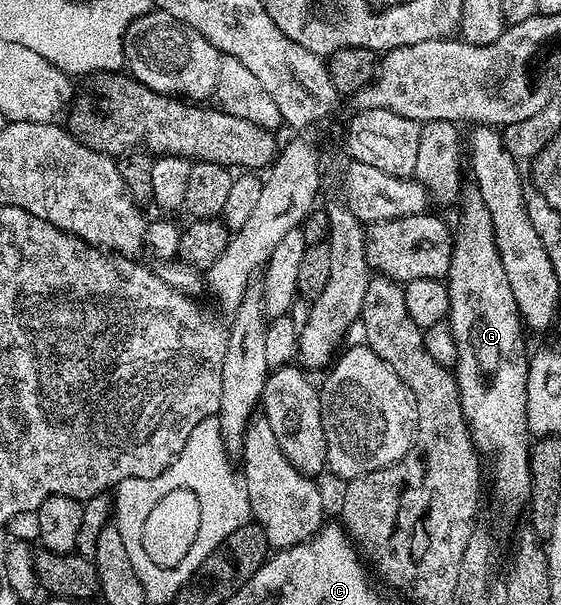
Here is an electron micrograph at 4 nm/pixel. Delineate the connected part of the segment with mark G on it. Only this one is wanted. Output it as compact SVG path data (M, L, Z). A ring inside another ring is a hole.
M474 186L467 187L460 197L460 209L462 213L458 216L458 228L453 229L454 249L452 250L452 258L450 259L450 273L444 278L444 283L448 294L450 295L450 315L448 323L454 341L456 342L456 350L458 351L458 363L456 365L456 375L458 378L458 389L460 390L460 402L464 410L464 418L466 425L470 431L470 437L474 443L474 447L478 449L483 457L490 459L490 468L488 464L488 472L494 475L494 500L506 512L523 511L524 505L530 498L530 445L532 443L532 435L528 422L528 386L526 379L528 378L530 356L526 352L526 340L522 337L524 333L523 316L518 312L516 300L513 298L512 288L509 286L508 276L504 270L500 254L497 252L496 242L494 241L492 218L489 217L489 212L485 208L485 202L481 198L480 193Z

